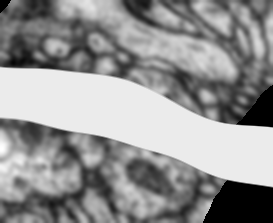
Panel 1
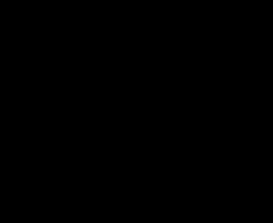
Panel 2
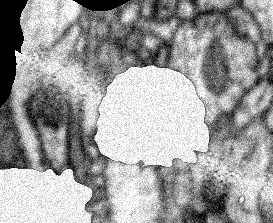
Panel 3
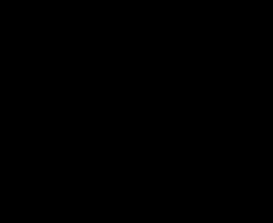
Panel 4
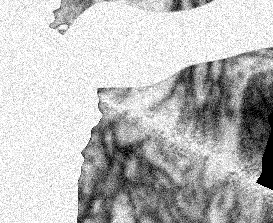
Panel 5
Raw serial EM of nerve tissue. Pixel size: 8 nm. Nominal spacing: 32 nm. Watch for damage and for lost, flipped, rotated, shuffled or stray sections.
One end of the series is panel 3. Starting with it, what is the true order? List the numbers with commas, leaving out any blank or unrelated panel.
3, 1, 5

